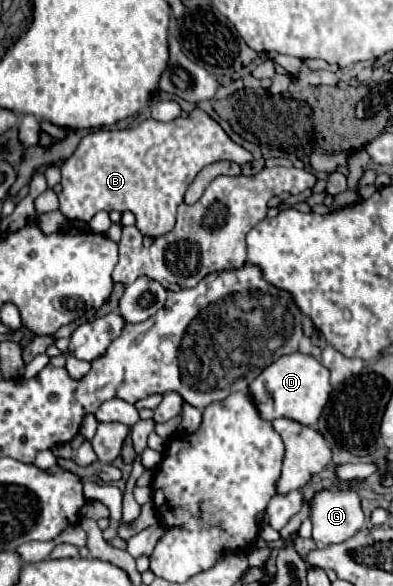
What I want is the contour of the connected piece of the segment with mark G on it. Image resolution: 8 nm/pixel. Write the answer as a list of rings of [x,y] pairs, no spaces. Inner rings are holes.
[[[333,487],[319,491],[313,499],[313,541],[319,545],[335,545],[351,539],[363,525],[361,499],[353,489]]]

